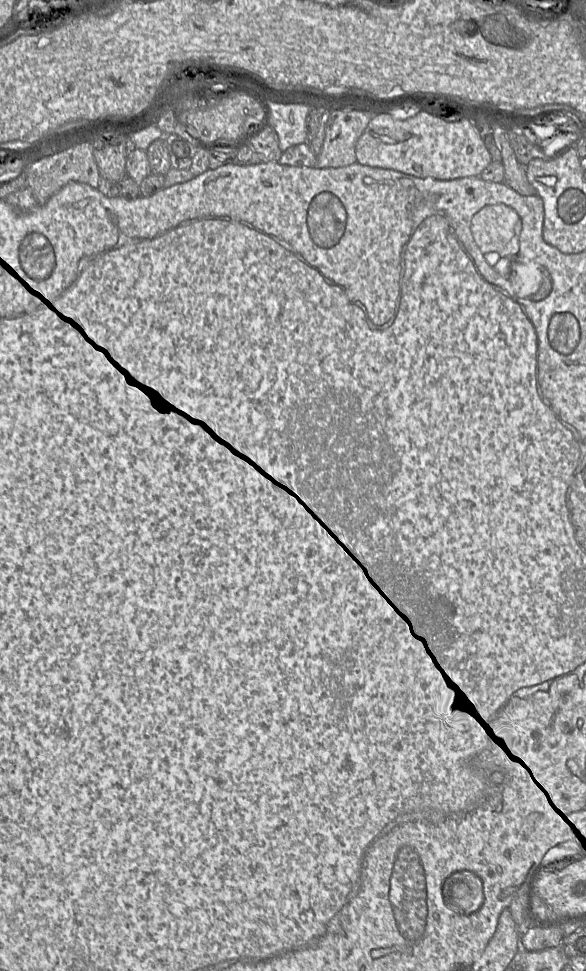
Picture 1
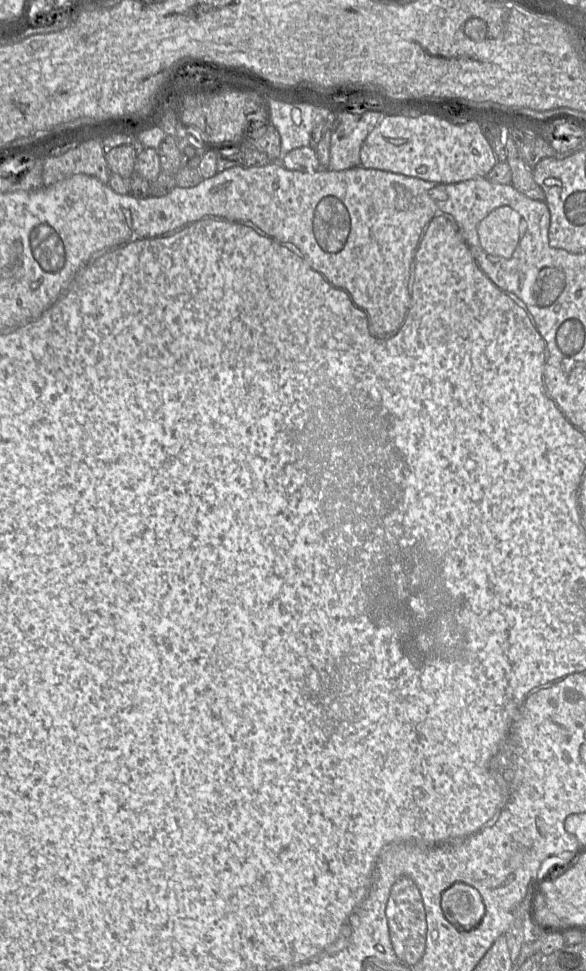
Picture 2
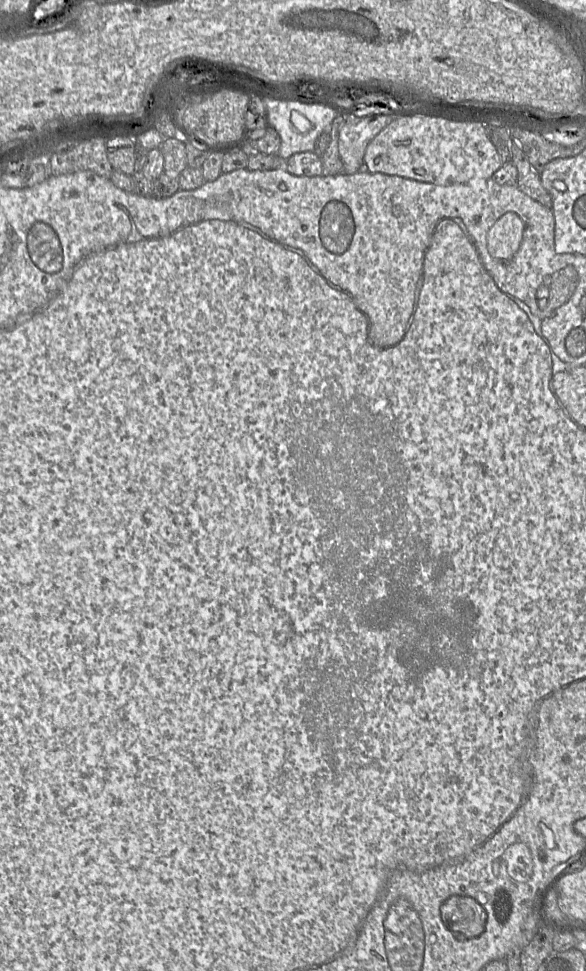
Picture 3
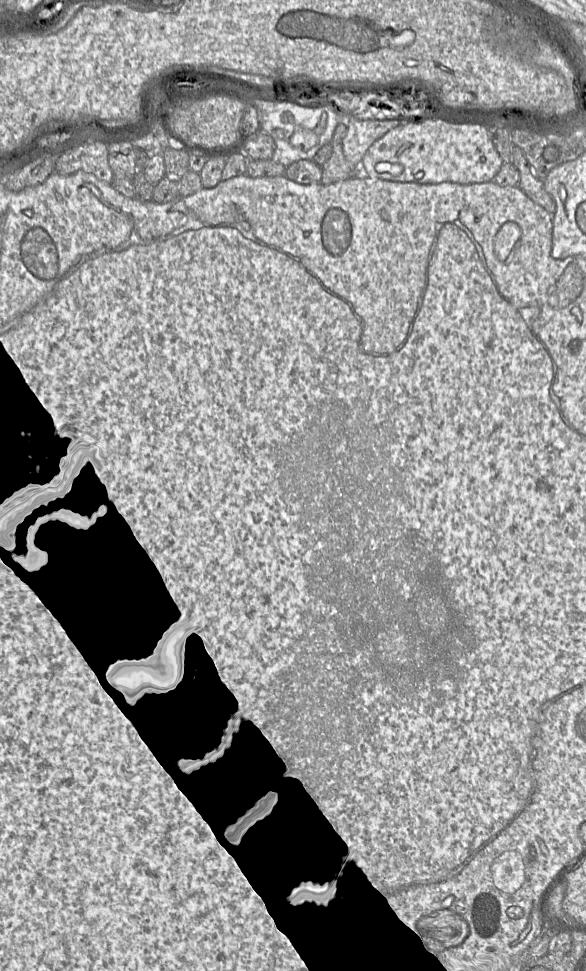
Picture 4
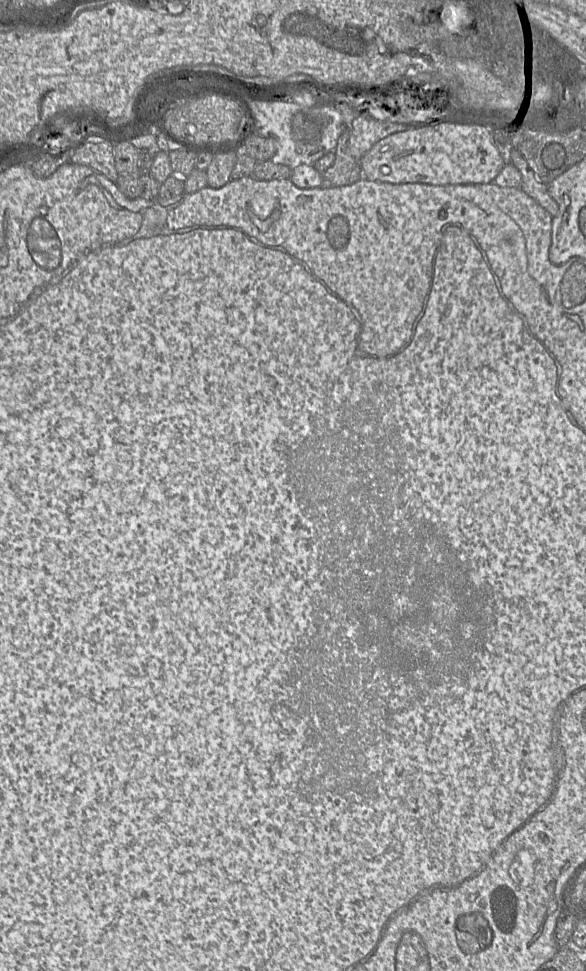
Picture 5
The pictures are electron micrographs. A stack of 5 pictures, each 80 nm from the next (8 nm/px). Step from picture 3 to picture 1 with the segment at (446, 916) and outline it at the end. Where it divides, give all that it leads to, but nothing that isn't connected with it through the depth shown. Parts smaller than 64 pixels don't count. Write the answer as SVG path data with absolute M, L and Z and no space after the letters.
M474 874L449 879L443 886L444 903L456 913L470 915L477 911L483 901L482 882Z

